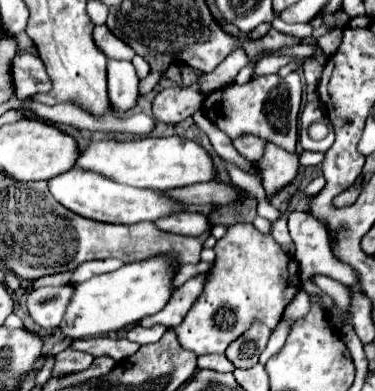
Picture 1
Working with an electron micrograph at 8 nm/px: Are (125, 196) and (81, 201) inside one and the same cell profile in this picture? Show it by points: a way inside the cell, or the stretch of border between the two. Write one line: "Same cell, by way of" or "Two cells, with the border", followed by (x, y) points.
Same cell, by way of (102, 191)

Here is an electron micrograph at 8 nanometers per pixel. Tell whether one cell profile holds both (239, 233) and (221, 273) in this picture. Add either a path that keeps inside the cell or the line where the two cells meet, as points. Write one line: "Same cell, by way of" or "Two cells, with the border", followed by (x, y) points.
Same cell, by way of (226, 243)

